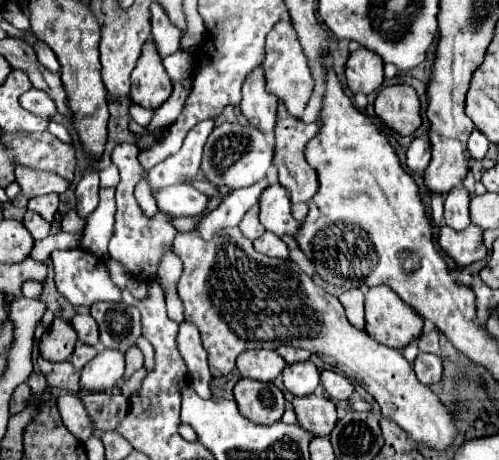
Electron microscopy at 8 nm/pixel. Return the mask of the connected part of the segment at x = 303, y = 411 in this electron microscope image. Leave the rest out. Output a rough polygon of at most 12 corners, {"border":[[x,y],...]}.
{"border":[[308,394],[292,404],[298,424],[316,436],[336,426],[330,398]]}

